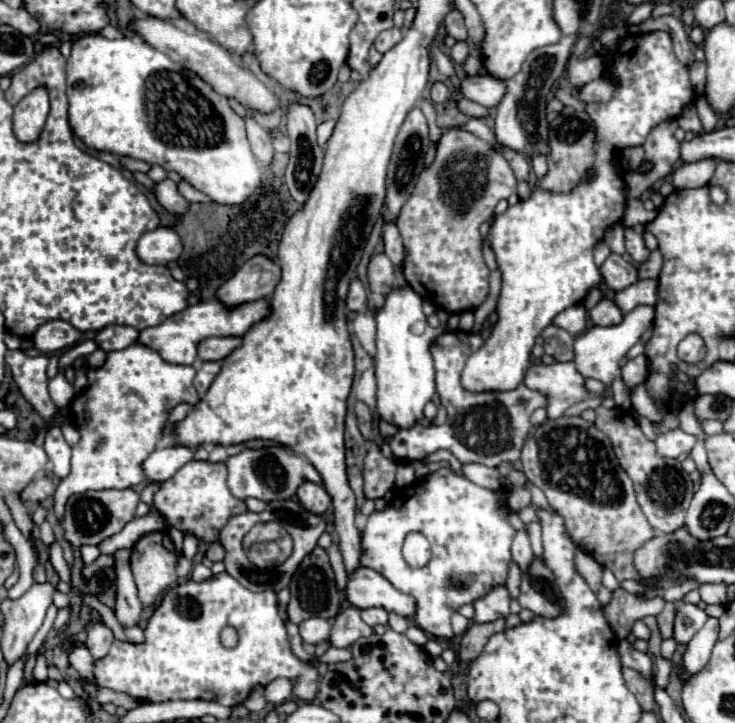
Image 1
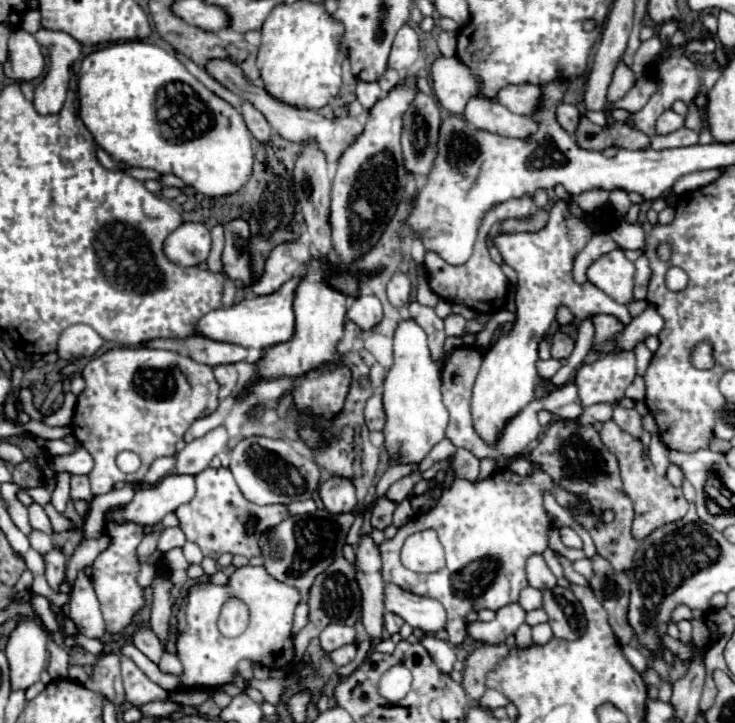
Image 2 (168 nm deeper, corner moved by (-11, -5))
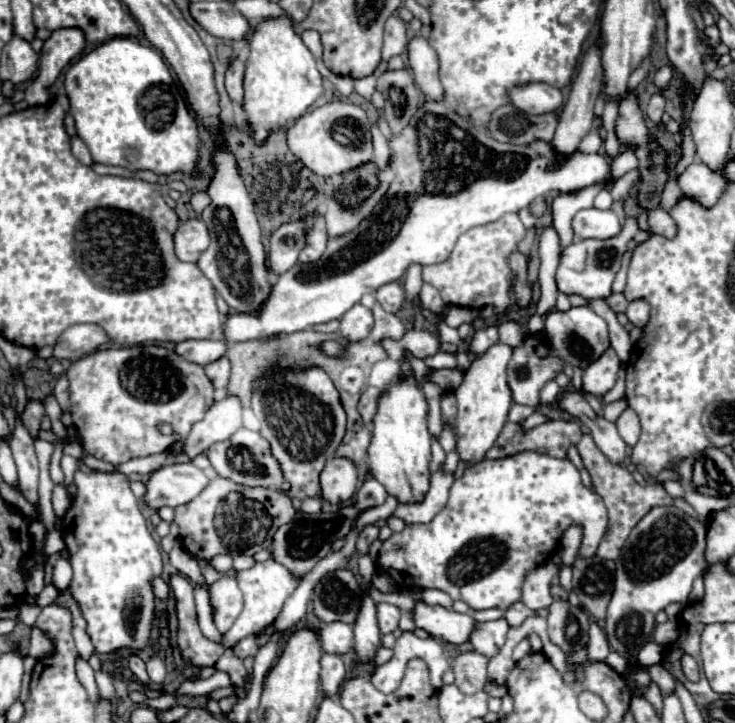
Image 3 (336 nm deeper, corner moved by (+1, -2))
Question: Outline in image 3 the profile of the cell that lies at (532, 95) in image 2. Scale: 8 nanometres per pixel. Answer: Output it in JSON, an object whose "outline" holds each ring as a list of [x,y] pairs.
{"outline":[[[530,83],[524,87],[512,87],[510,99],[524,113],[544,115],[544,113],[558,111],[564,101],[564,95],[560,89],[556,89],[552,85]]]}

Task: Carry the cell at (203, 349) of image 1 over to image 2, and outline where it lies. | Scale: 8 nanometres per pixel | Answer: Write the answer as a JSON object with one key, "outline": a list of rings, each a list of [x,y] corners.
{"outline":[[[192,336],[184,340],[146,340],[142,346],[148,348],[164,348],[164,350],[174,350],[184,356],[194,358],[200,364],[206,366],[220,366],[220,364],[236,364],[246,360],[248,350],[238,346],[238,344],[228,344],[228,342],[212,342],[204,336]]]}

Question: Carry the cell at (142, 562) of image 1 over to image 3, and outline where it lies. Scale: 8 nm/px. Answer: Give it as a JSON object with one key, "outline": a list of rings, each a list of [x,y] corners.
{"outline":[[[150,657],[150,661],[146,663],[146,671],[148,671],[148,677],[150,677],[150,681],[152,683],[156,683],[156,685],[160,685],[162,681],[164,681],[164,677],[166,677],[166,665],[164,665],[164,661],[160,659],[160,657]]]}

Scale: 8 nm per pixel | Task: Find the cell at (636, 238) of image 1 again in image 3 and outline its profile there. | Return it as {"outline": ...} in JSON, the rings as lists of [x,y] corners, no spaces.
{"outline":[[[582,209],[580,213],[576,213],[576,217],[572,219],[572,229],[574,235],[580,239],[592,237],[592,239],[608,239],[620,233],[620,221],[618,217],[608,209]]]}

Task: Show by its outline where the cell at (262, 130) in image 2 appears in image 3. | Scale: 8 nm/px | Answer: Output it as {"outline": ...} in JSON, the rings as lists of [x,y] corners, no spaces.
{"outline":[[[240,57],[232,59],[228,71],[226,71],[226,91],[232,101],[242,105],[242,81],[244,81],[244,61]]]}

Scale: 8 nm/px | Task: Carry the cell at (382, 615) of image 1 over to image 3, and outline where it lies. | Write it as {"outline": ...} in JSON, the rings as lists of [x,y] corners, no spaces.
{"outline":[[[378,603],[378,627],[380,633],[394,633],[394,629],[398,627],[400,621],[400,609],[396,605],[390,603]]]}

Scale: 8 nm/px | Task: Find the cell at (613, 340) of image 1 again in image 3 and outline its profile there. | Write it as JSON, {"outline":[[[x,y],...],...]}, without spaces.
{"outline":[[[636,299],[628,305],[626,309],[626,317],[630,319],[630,323],[634,323],[638,329],[644,329],[644,325],[648,323],[650,317],[650,305],[644,299]]]}

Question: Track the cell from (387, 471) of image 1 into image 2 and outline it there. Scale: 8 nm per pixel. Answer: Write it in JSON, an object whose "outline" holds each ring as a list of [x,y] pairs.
{"outline":[[[378,496],[376,502],[374,502],[374,508],[372,508],[372,526],[374,528],[380,528],[384,530],[386,526],[392,524],[392,514],[396,510],[396,502],[386,498],[386,496]]]}

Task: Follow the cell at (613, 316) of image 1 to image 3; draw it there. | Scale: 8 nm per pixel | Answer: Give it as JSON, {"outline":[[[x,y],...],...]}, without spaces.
{"outline":[[[588,305],[570,307],[568,311],[550,311],[544,319],[544,333],[558,357],[570,367],[586,369],[610,347],[606,321],[600,315],[596,315]]]}

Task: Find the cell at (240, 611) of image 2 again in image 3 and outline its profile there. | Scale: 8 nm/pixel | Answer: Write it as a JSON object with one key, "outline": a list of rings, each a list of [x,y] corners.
{"outline":[[[222,577],[220,581],[210,585],[210,605],[214,607],[214,623],[218,631],[224,635],[242,609],[242,591],[236,579]]]}

